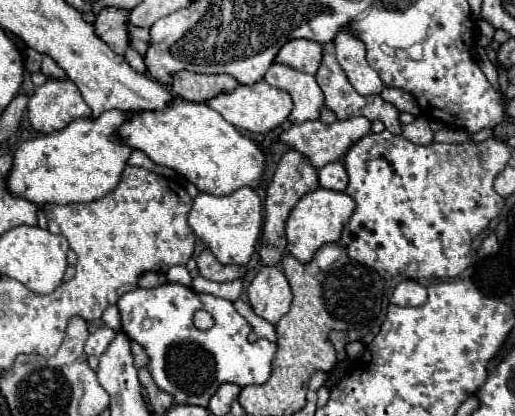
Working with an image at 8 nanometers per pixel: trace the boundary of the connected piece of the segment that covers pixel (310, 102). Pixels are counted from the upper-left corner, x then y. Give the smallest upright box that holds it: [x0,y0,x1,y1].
[264,63,324,123]

